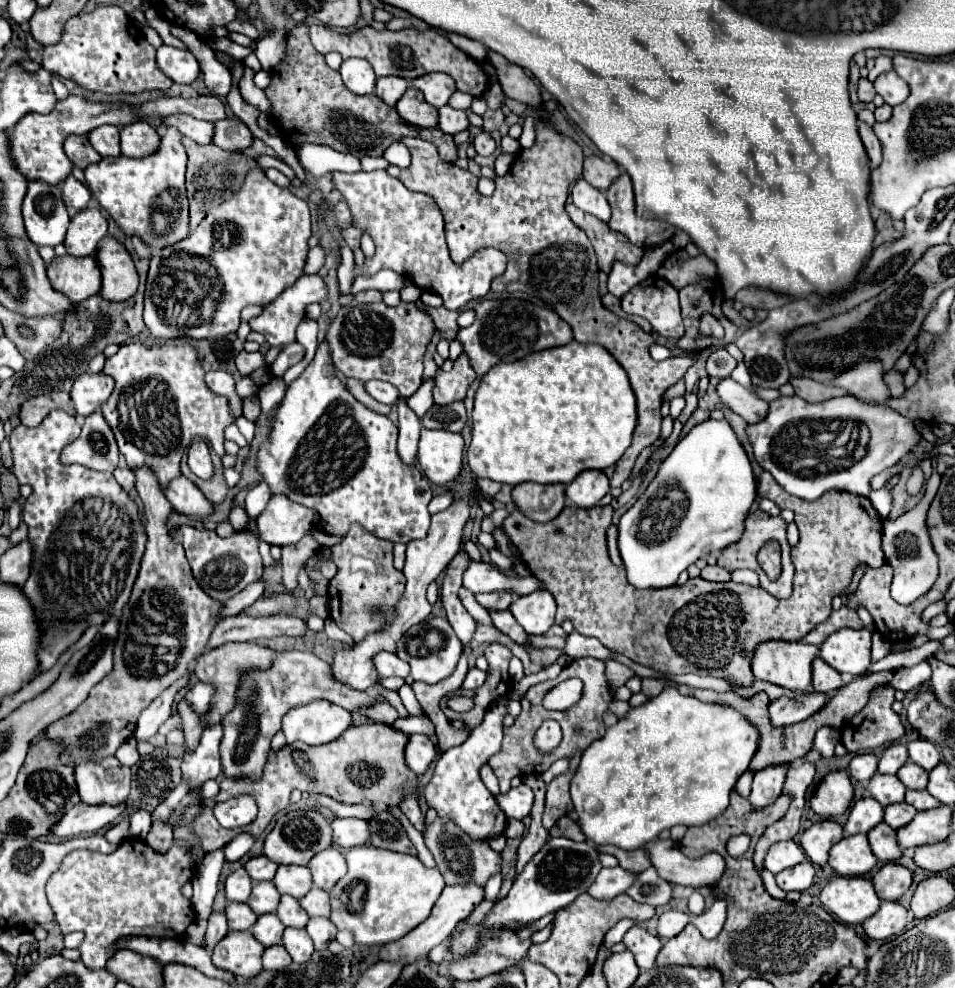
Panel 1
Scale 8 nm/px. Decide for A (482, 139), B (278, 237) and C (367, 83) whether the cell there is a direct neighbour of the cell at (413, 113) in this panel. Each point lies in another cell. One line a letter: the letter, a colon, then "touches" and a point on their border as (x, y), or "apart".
A: apart
B: apart
C: apart

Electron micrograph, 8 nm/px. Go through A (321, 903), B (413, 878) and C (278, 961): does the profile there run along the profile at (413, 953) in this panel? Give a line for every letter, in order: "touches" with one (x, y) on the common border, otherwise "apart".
A: apart
B: touches (418, 924)
C: apart

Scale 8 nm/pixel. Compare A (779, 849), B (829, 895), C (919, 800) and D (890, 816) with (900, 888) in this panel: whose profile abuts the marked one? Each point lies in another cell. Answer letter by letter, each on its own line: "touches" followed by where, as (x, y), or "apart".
A: apart
B: touches (875, 891)
C: apart
D: apart

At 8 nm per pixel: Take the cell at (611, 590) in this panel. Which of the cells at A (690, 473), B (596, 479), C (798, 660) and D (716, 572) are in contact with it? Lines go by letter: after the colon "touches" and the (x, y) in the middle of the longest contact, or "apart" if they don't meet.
A: touches (644, 588)
B: touches (581, 507)
C: touches (767, 641)
D: touches (713, 581)

